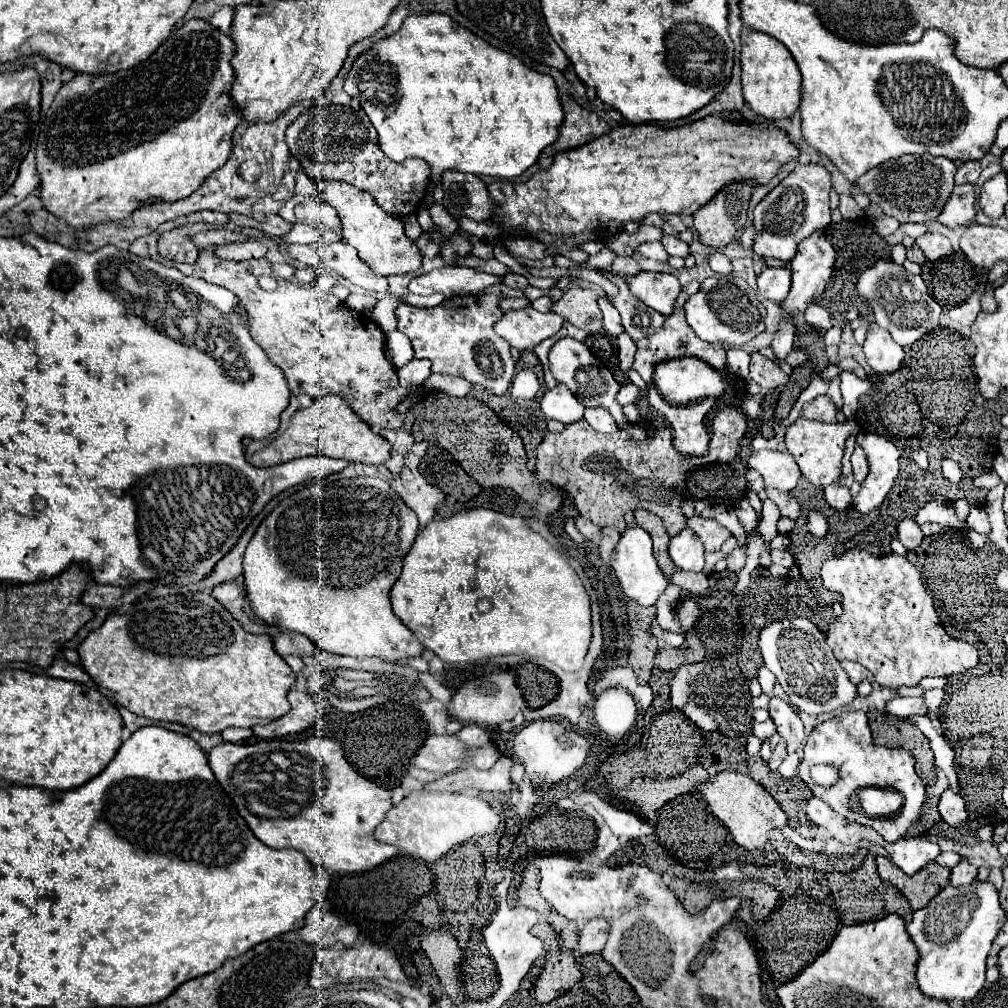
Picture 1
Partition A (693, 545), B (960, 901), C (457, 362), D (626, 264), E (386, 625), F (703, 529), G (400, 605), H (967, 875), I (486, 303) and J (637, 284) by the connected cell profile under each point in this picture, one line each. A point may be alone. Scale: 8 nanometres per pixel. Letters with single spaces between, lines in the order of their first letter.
A
B
C I
D
E
F
G
H
J

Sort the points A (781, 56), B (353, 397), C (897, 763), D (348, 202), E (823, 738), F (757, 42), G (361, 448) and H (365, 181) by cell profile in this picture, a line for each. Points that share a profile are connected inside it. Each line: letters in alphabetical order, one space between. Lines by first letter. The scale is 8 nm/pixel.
A F
B
C E
D
G
H

